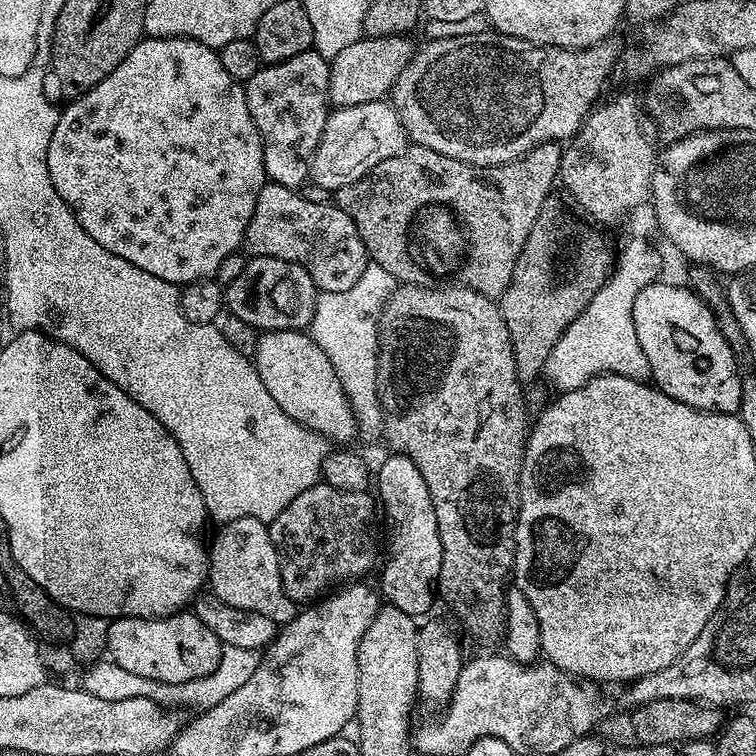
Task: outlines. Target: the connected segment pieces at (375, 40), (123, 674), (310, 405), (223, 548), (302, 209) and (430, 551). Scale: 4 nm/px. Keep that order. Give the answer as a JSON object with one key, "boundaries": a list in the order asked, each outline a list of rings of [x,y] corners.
{"boundaries":[[[[407,35],[402,36],[369,36],[346,46],[342,54],[331,57],[329,101],[336,108],[349,108],[366,102],[384,100],[389,95],[402,70],[414,55],[414,44],[408,41]]],[[[226,644],[221,647],[218,666],[210,674],[206,674],[197,680],[171,684],[170,682],[158,682],[154,678],[142,678],[142,674],[134,674],[130,670],[122,670],[111,658],[100,658],[89,663],[83,670],[84,677],[78,680],[79,687],[86,694],[94,694],[94,698],[102,698],[106,702],[122,702],[126,698],[150,698],[156,704],[165,706],[180,706],[176,704],[197,704],[197,709],[212,708],[222,698],[230,698],[238,686],[243,686],[258,670],[261,653],[254,648],[243,648],[237,644]]],[[[289,330],[286,332],[265,332],[255,341],[254,363],[256,372],[262,378],[262,386],[282,406],[282,410],[294,422],[298,422],[303,428],[308,428],[324,437],[329,442],[344,446],[358,433],[358,417],[352,411],[352,403],[348,400],[347,394],[342,390],[342,382],[336,374],[336,367],[326,358],[322,346],[313,342],[311,335],[304,330]]],[[[238,518],[229,520],[216,536],[216,541],[211,541],[208,552],[208,579],[211,595],[222,598],[222,602],[230,602],[230,606],[238,606],[238,610],[246,610],[254,614],[266,614],[278,626],[288,624],[296,617],[298,611],[297,601],[289,598],[282,586],[280,577],[280,559],[276,553],[274,542],[268,533],[268,524],[258,518]]],[[[264,183],[258,194],[258,202],[254,206],[254,214],[250,218],[248,229],[244,232],[243,247],[249,248],[252,256],[273,256],[302,266],[306,274],[310,274],[320,292],[350,290],[350,286],[354,286],[354,282],[362,278],[366,266],[370,263],[368,251],[354,222],[341,208],[337,208],[335,203],[319,204],[316,200],[307,200],[300,195],[304,194],[281,184]]],[[[388,454],[380,469],[375,469],[374,492],[382,505],[383,519],[388,519],[383,595],[391,607],[413,618],[423,617],[428,614],[423,612],[431,610],[432,599],[437,599],[442,570],[442,538],[438,538],[438,518],[434,518],[430,490],[426,490],[426,481],[410,457]]]]}

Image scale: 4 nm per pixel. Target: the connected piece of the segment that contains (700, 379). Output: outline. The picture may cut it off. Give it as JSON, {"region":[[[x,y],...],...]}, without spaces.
{"region":[[[663,282],[646,286],[638,298],[634,298],[634,326],[638,342],[642,342],[642,354],[646,354],[651,383],[661,392],[703,412],[739,413],[744,384],[740,382],[740,372],[736,369],[733,345],[722,334],[715,312],[691,287],[679,288],[676,284]]]}

